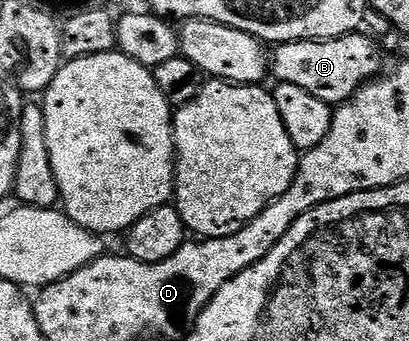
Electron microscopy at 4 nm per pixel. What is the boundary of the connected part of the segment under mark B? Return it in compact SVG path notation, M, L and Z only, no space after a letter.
M358 30L334 40L296 40L276 45L271 52L272 75L277 75L280 83L303 86L315 98L340 106L382 71L381 48L363 33Z

